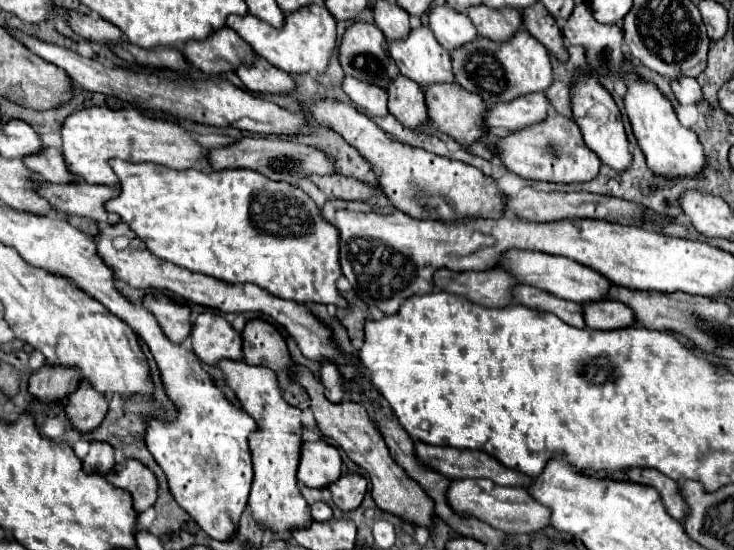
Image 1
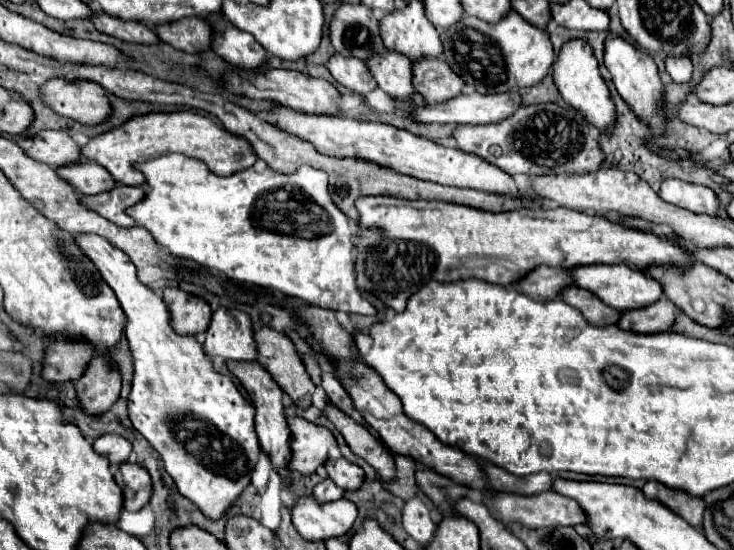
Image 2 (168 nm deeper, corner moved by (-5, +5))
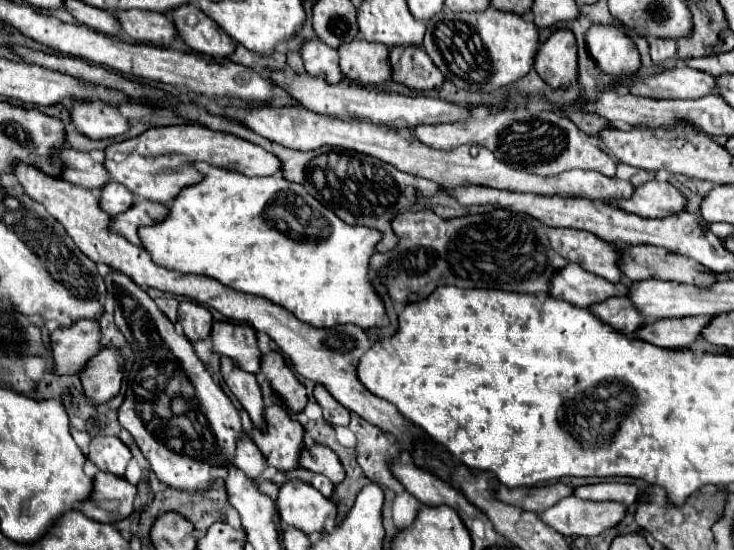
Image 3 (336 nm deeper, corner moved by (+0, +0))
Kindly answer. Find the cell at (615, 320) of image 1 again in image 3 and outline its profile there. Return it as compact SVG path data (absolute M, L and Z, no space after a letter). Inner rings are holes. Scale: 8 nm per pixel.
M692 317L692 319L660 319L644 325L636 335L656 347L664 349L688 349L698 337L700 331L710 323L710 317Z

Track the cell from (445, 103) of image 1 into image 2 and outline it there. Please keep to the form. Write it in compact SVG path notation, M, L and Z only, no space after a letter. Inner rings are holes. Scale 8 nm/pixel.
M443 60L415 62L413 84L427 104L441 104L451 98L457 98L465 86L465 82L457 74L453 74L453 70L449 70L449 66Z

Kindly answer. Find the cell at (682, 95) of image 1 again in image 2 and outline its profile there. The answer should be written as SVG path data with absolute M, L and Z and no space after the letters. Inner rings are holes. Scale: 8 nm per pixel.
M667 58L665 60L665 66L667 66L669 76L677 84L685 84L693 76L693 66L691 66L691 60L689 58Z

